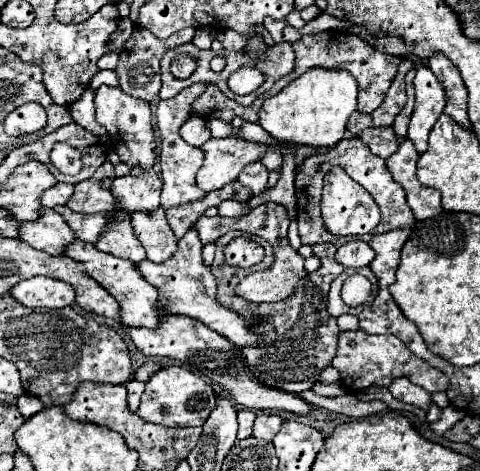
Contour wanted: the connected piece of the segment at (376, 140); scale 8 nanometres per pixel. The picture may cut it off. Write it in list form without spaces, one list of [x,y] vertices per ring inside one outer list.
[[[369,128],[359,138],[371,148],[373,154],[377,154],[383,160],[399,148],[399,140],[391,128]]]

